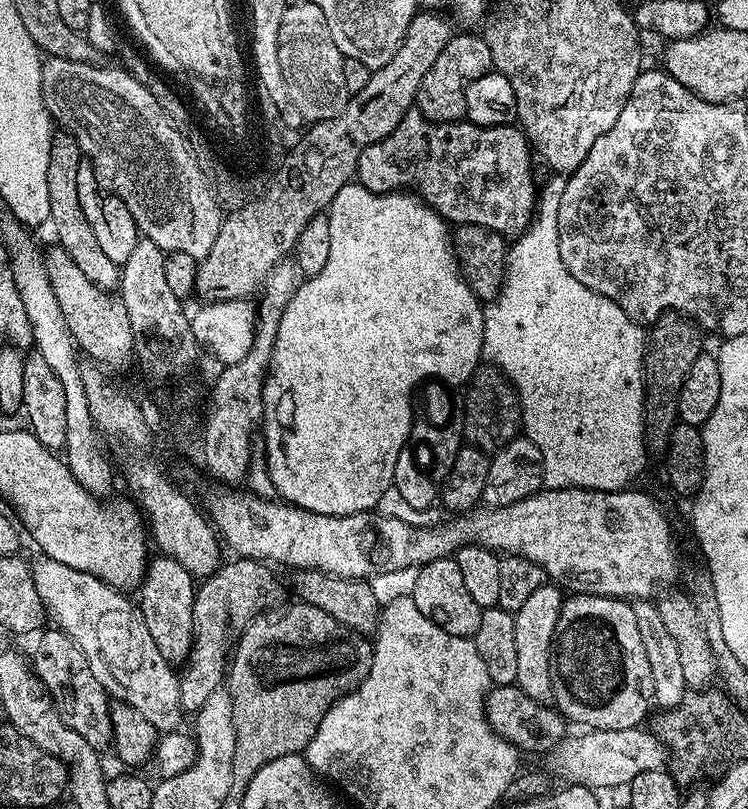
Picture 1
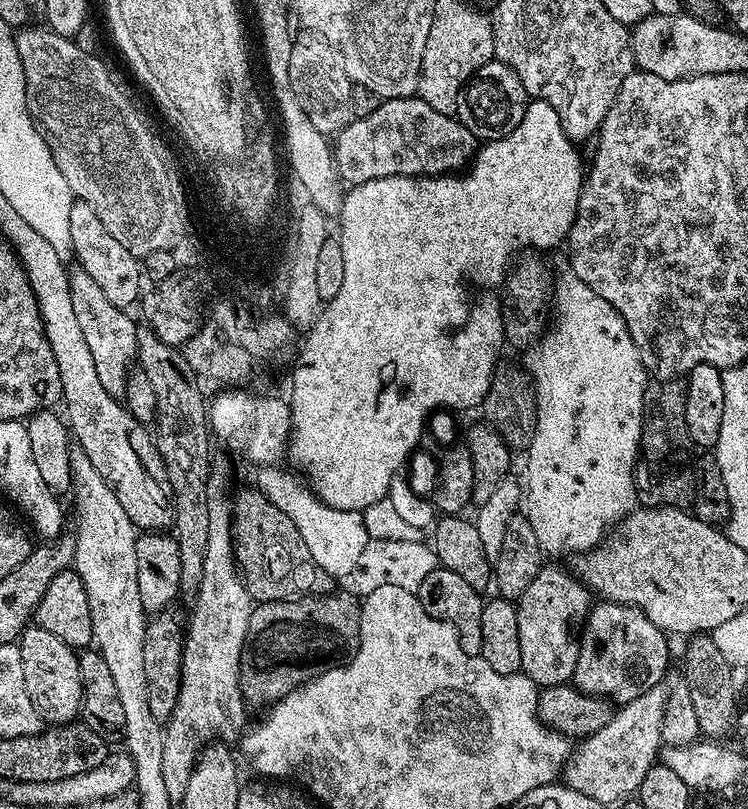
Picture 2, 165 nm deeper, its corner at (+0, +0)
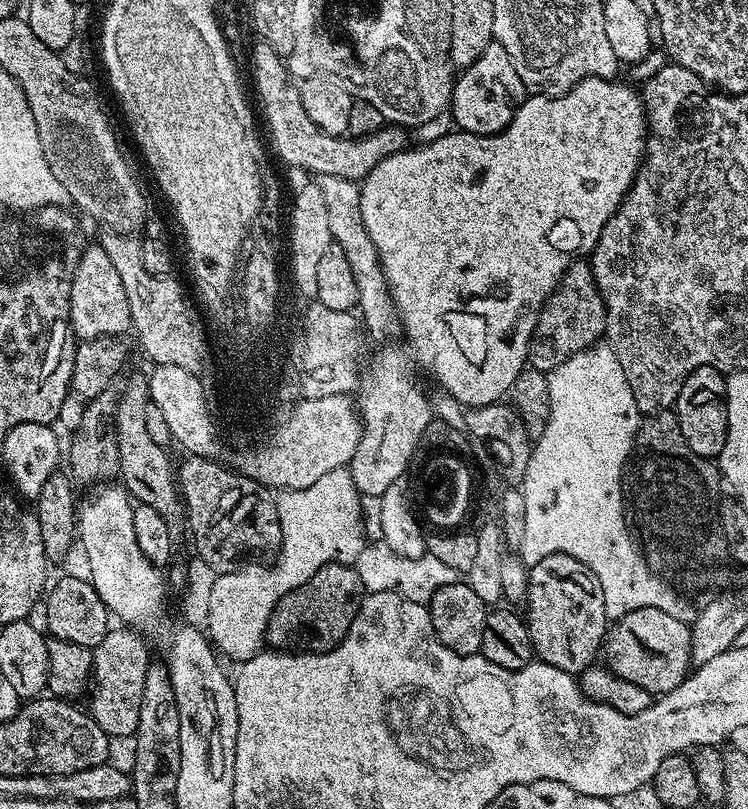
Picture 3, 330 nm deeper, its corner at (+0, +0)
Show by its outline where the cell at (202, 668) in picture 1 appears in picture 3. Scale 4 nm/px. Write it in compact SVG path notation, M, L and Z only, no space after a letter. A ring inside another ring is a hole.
M116 626L106 634L106 638L102 638L102 642L97 648L92 649L92 678L90 681L92 697L88 700L86 711L94 718L94 722L98 722L98 726L102 726L102 730L109 738L116 738L116 736L132 738L136 735L138 714L142 706L142 686L146 682L146 670L150 663L147 643L149 644L149 641L135 628Z

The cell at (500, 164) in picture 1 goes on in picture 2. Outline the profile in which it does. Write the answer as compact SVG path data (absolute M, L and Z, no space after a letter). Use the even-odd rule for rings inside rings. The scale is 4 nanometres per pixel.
M419 95L385 100L374 114L353 118L334 136L336 171L348 186L391 176L456 174L475 157L477 151L476 135L459 118L438 114L438 110L426 106Z

